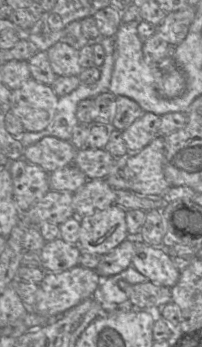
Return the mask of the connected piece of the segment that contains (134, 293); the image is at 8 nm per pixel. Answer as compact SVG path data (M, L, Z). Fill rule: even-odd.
M150 281L138 284L119 282L119 287L127 294L130 304L136 309L158 311L171 302L171 288Z

